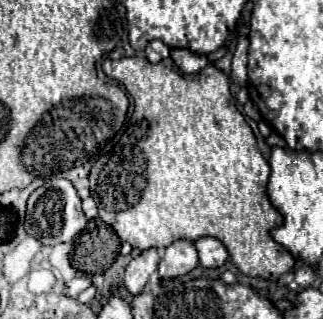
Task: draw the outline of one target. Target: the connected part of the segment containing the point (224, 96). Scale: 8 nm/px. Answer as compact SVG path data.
M123 57L123 59L117 59L117 61L105 59L103 61L103 73L107 77L115 79L117 83L121 83L127 89L127 93L133 97L133 101L135 101L135 111L133 111L133 117L131 117L133 127L131 127L131 131L127 131L127 137L119 141L119 145L115 147L113 155L109 157L109 161L105 161L101 165L101 171L97 175L97 185L93 187L93 195L99 199L99 217L109 227L113 227L113 231L119 235L119 239L131 243L137 249L149 249L149 247L165 249L175 239L191 239L191 241L197 241L201 237L215 237L215 239L219 239L227 247L231 261L237 265L237 269L243 275L263 277L263 279L269 279L269 281L277 281L277 277L281 273L291 271L293 265L295 265L295 259L291 257L289 251L285 251L269 235L269 231L273 227L279 227L283 223L283 217L271 205L271 201L267 197L267 181L269 181L269 175L271 175L271 167L269 167L267 159L261 155L261 151L257 149L255 135L253 135L251 127L245 123L245 117L233 105L233 97L231 97L231 91L229 91L229 79L219 69L215 69L213 65L207 65L199 75L187 75L187 73L183 73L173 63L173 59L163 59L157 65L151 65L145 57Z

